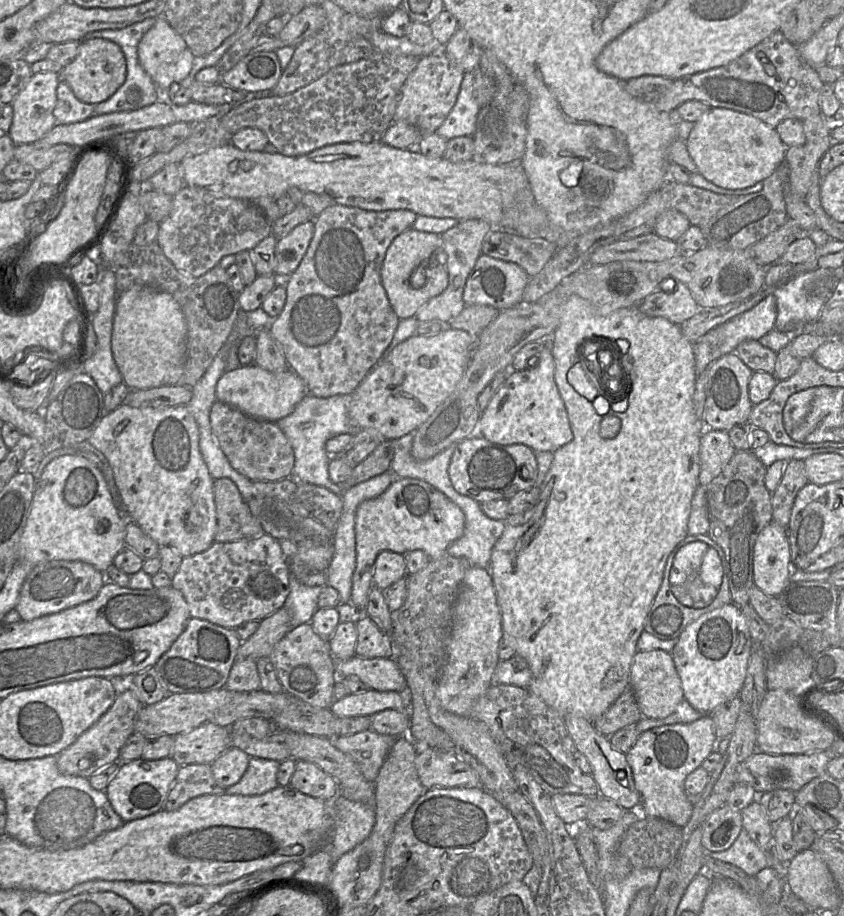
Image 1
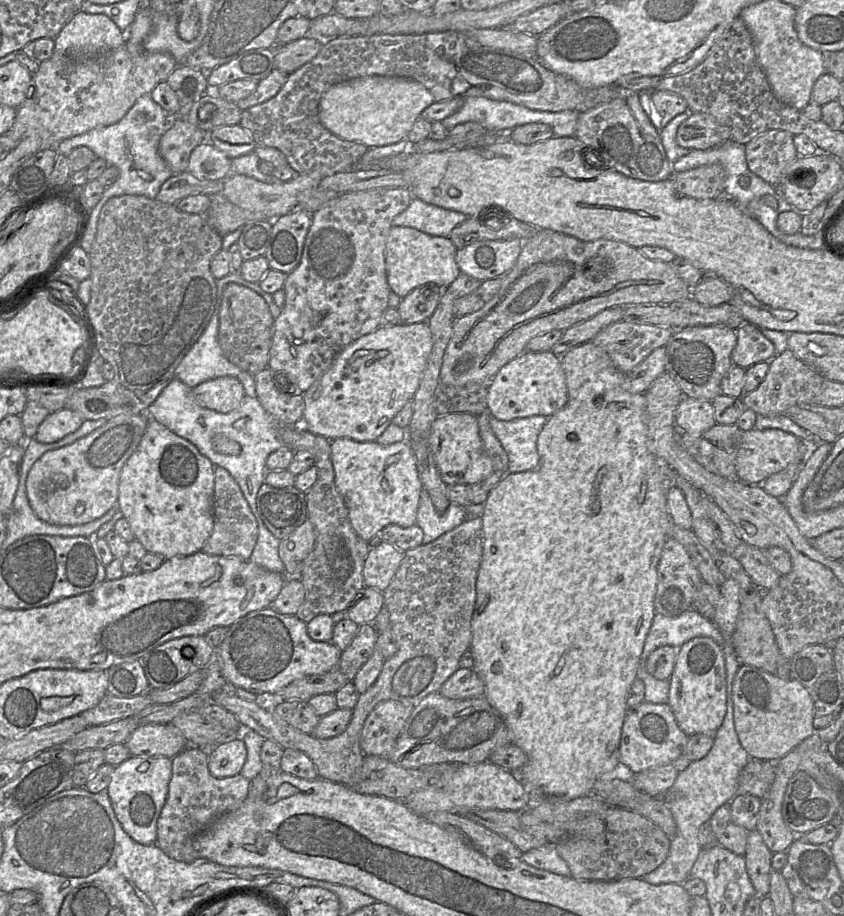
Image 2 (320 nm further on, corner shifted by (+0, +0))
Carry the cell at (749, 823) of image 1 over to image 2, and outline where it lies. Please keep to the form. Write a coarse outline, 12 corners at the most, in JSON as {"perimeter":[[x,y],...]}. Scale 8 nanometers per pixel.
{"perimeter":[[757,830],[744,857],[757,896],[768,896],[772,855]]}

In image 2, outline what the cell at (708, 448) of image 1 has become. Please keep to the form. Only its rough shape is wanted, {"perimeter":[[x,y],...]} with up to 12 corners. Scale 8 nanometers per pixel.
{"perimeter":[[683,396],[674,422],[681,432],[705,432],[717,423],[710,401]]}

